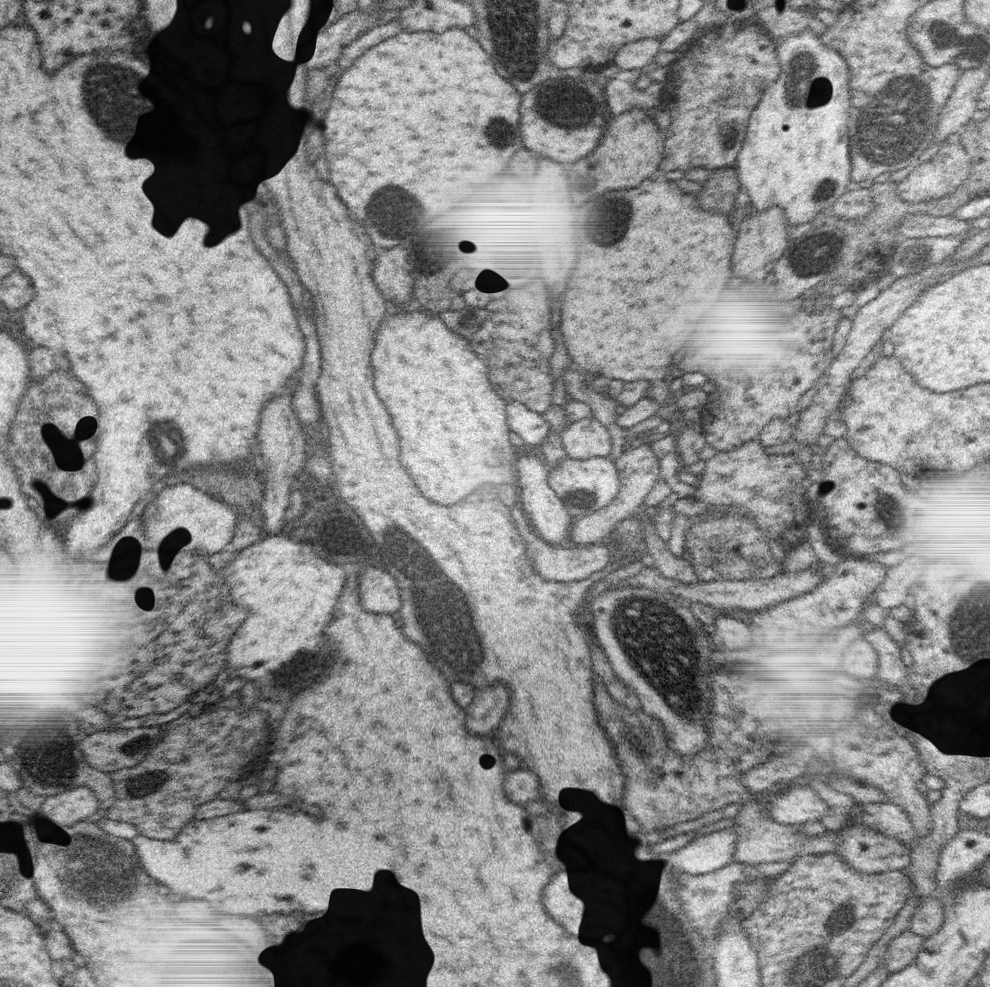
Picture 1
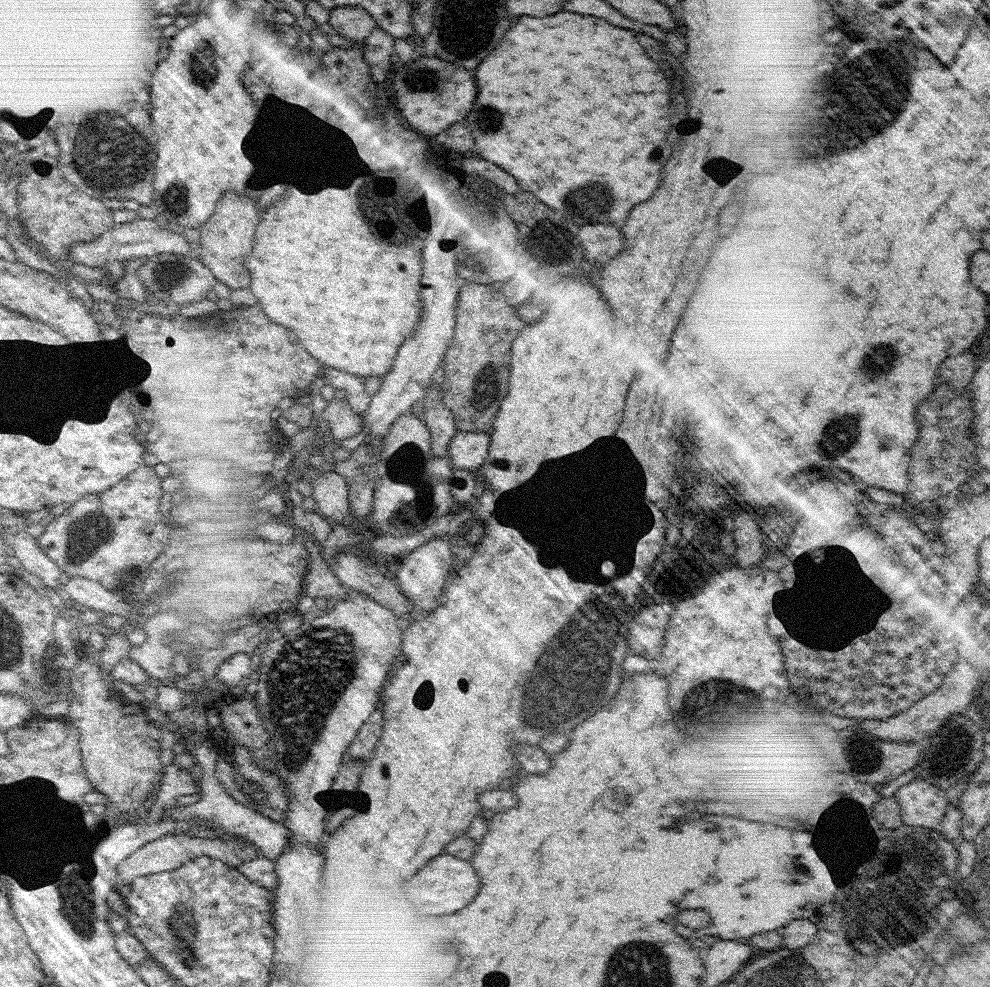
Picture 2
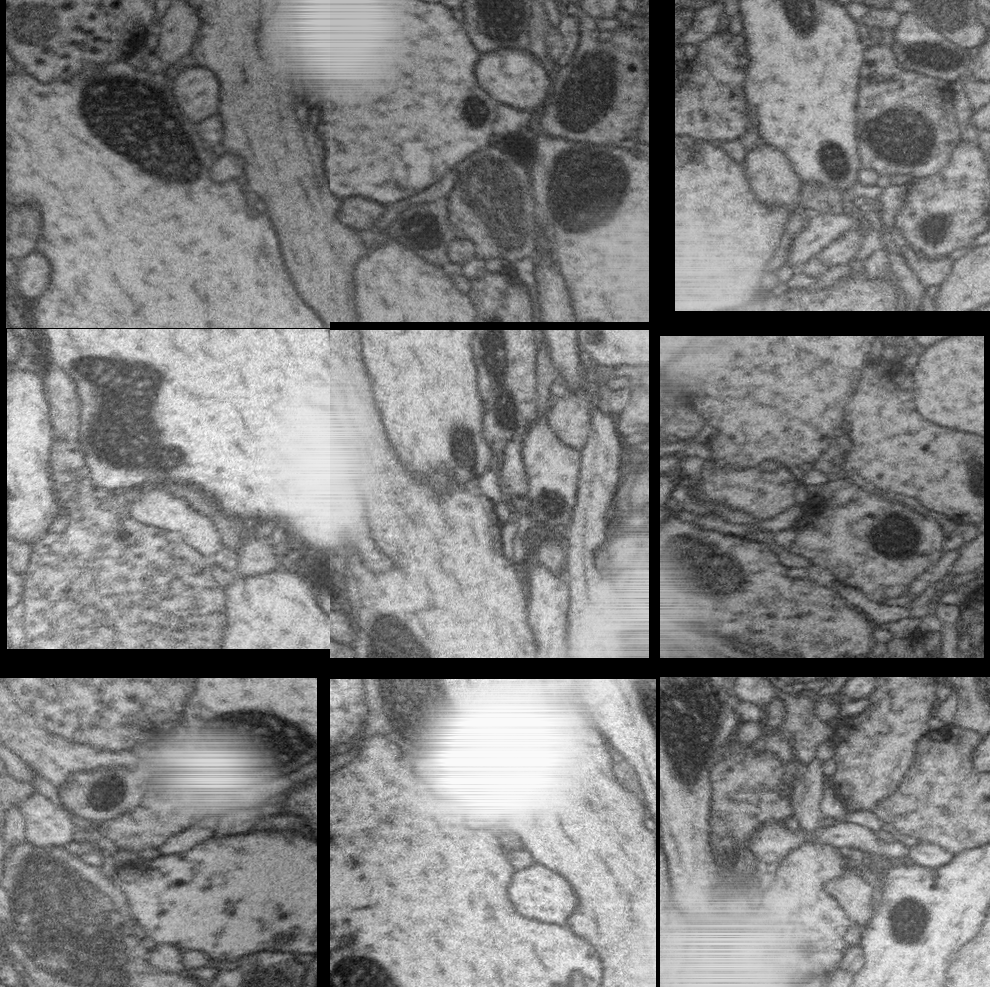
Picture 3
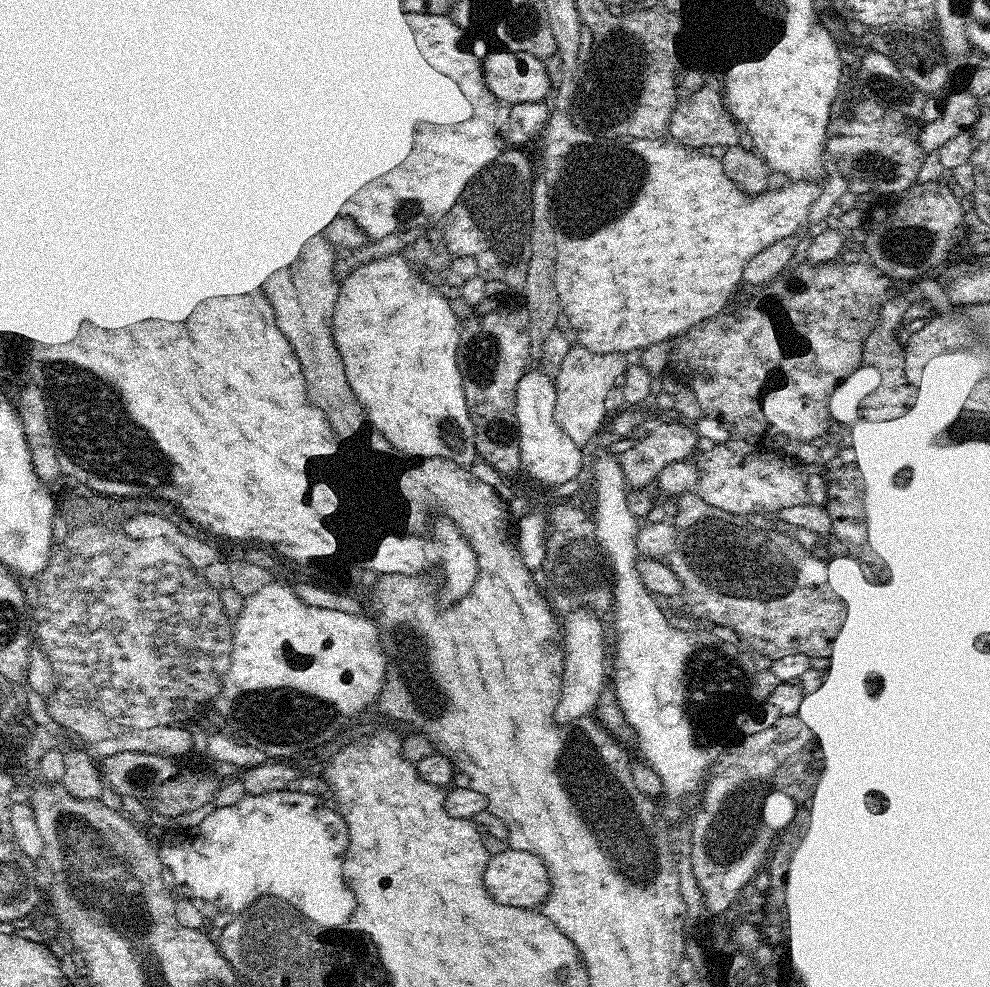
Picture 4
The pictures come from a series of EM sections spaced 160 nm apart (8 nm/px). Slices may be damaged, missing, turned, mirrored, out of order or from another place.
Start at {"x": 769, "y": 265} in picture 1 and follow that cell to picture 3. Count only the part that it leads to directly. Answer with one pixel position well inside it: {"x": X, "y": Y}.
{"x": 773, "y": 182}

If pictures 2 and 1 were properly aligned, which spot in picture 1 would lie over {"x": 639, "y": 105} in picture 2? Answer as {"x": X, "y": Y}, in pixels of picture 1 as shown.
{"x": 357, "y": 123}

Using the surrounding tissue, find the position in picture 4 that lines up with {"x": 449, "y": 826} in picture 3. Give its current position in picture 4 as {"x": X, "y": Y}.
{"x": 441, "y": 805}

